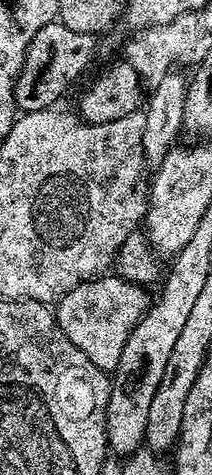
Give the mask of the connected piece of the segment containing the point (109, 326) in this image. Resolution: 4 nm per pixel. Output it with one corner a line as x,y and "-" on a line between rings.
101,275
84,281
74,287
60,301
55,302
54,312
58,327
94,363
94,367
105,371
115,371
118,359
122,359
122,347
142,319
150,304
149,290
143,285
130,283
119,275

